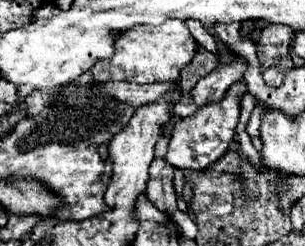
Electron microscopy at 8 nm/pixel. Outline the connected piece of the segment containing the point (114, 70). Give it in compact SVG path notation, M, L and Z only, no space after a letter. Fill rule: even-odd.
M167 19L159 27L131 27L127 35L115 39L115 55L101 59L91 69L97 83L103 81L131 81L131 83L167 83L179 79L183 65L187 65L195 53L195 39L179 19Z

